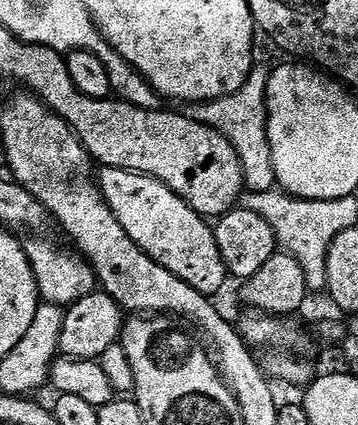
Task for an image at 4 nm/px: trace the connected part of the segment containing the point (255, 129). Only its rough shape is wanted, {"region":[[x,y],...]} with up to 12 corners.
{"region":[[267,68],[190,116],[238,151],[247,192],[277,188]]}

